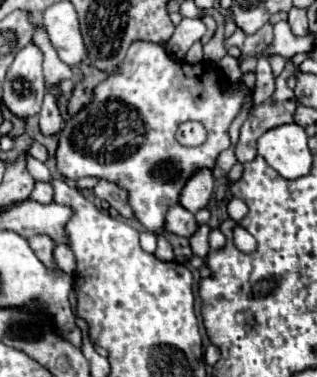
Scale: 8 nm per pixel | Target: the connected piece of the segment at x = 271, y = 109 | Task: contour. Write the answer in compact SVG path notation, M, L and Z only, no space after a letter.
M292 61L286 63L286 69L282 75L276 77L276 91L270 99L266 99L260 105L254 105L248 113L248 119L244 121L240 129L240 139L236 145L236 159L240 163L248 163L250 159L256 157L256 141L262 133L276 125L292 123L294 121L294 111L296 111L296 97L292 89L286 85L286 77L290 77L296 71Z

